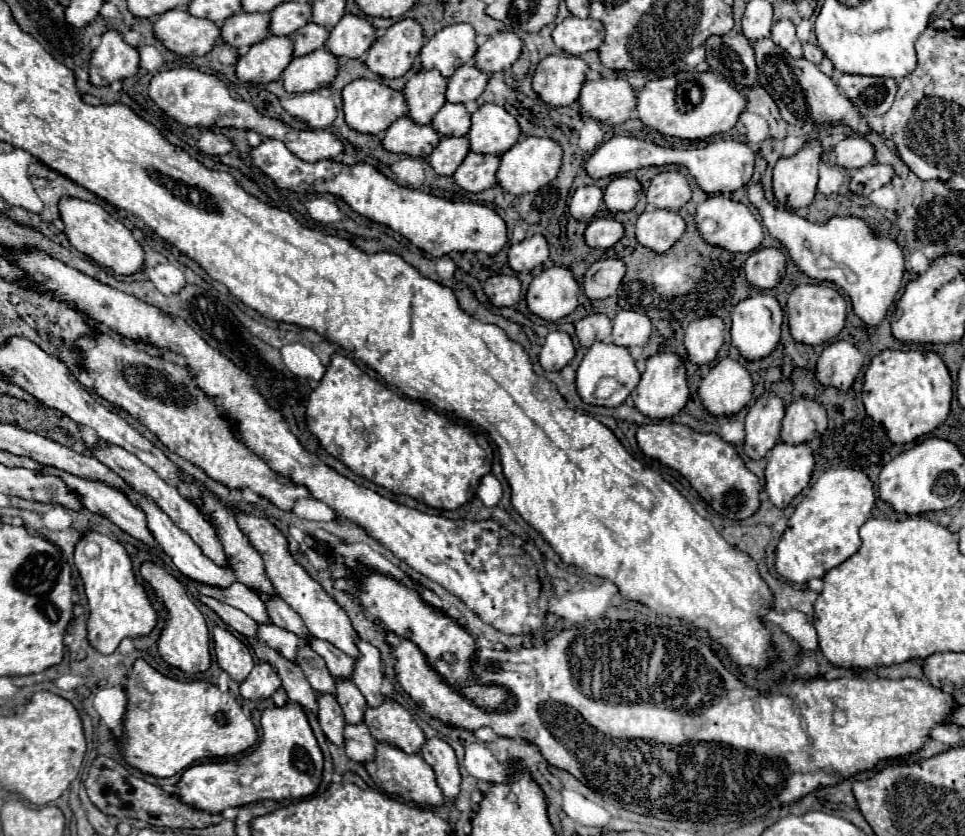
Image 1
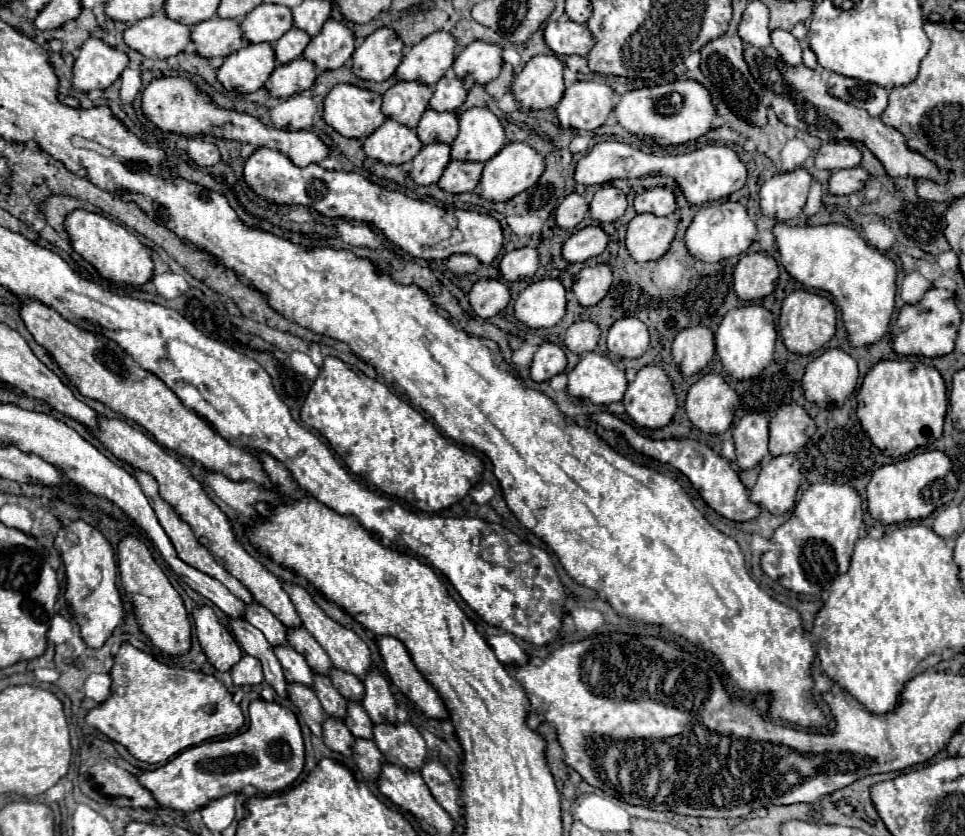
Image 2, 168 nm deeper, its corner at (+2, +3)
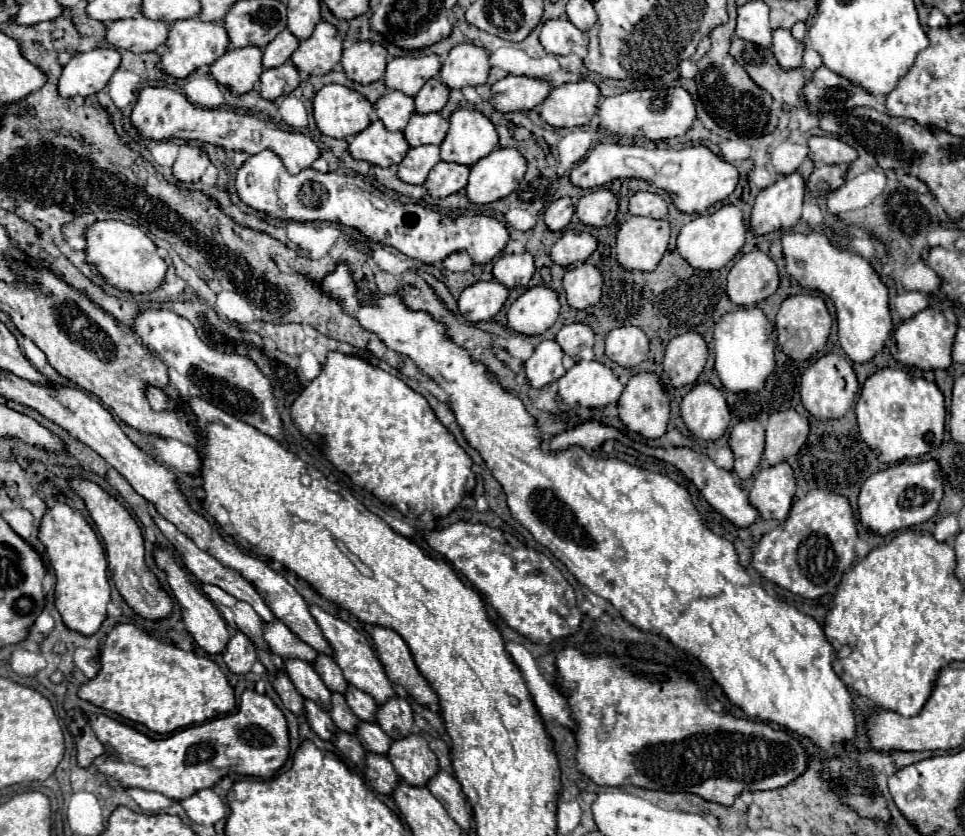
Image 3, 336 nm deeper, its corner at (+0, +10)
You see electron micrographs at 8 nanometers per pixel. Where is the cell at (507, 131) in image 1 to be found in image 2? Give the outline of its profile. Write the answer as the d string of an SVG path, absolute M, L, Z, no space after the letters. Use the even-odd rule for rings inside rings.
M470 108L460 114L458 136L450 144L452 160L488 162L496 156L504 142L500 120L488 108Z

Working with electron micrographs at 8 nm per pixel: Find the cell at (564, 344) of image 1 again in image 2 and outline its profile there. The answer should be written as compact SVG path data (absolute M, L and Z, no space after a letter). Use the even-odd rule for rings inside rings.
M540 344L530 364L530 378L534 382L548 382L552 376L564 372L566 354L558 344Z

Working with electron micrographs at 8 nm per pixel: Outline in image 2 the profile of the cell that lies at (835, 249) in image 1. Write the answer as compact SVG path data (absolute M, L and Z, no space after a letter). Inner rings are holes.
M778 222L774 236L784 270L806 288L826 290L836 300L850 346L870 346L884 338L896 296L896 266L890 258L840 224L788 226Z

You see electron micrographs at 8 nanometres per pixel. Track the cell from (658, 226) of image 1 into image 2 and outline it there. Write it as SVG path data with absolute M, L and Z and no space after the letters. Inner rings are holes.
M636 214L626 230L626 248L636 262L652 262L668 252L674 234L676 222L672 218Z

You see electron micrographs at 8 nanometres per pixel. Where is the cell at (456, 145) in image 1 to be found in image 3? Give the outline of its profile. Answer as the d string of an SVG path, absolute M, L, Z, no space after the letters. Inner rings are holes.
M438 145L412 147L406 153L404 161L398 165L398 177L410 185L422 185L438 161L440 161Z

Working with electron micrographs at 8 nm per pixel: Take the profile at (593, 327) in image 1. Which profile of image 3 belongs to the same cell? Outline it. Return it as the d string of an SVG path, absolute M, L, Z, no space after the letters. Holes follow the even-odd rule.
M570 323L558 331L556 341L560 343L564 353L576 357L584 347L594 345L594 331L586 323Z

